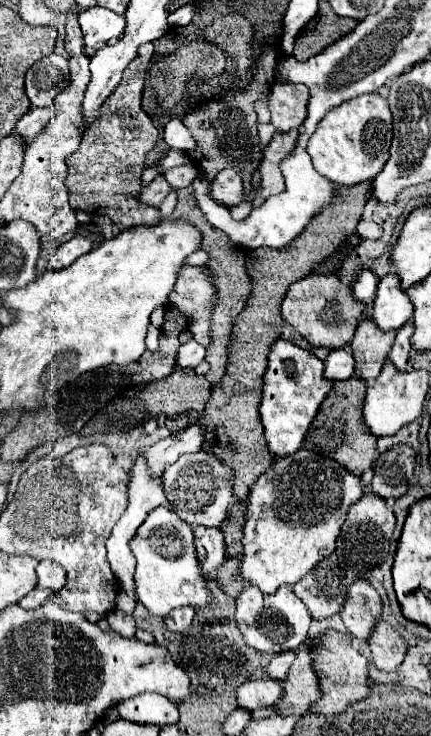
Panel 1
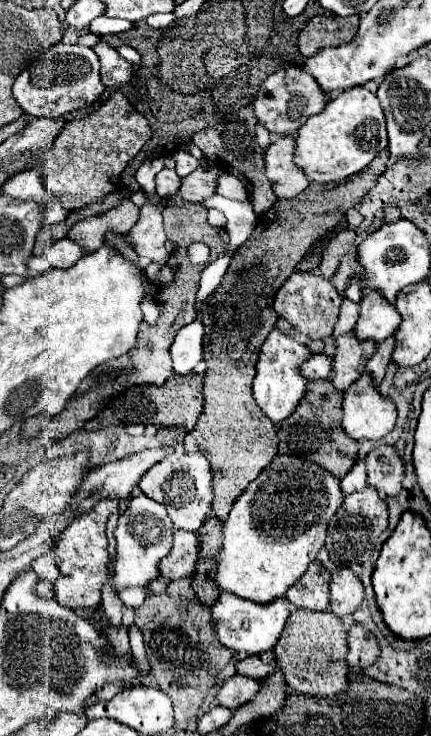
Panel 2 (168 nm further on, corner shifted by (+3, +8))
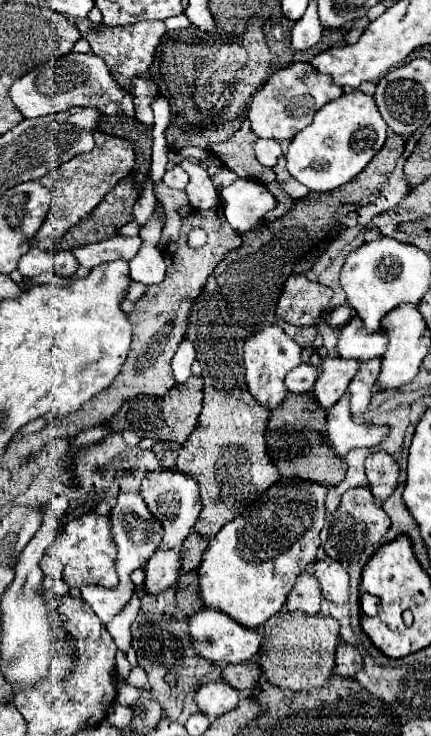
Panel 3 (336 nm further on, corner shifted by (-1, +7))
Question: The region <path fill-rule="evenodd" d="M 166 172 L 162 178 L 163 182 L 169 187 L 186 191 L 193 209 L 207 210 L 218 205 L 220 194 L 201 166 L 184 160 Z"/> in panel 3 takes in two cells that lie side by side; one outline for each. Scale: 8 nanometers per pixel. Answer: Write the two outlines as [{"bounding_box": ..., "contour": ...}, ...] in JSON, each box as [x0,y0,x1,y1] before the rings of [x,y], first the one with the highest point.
[{"bounding_box":[180,160,220,210],"contour":[[[184,160],[180,167],[189,174],[189,184],[186,191],[190,207],[197,210],[207,210],[216,207],[220,194],[215,190],[212,179],[199,165],[194,165],[190,160]]]},{"bounding_box":[162,165,190,190],"contour":[[[175,165],[171,171],[166,171],[165,176],[162,180],[169,187],[175,188],[177,190],[184,190],[189,184],[190,178],[189,174],[180,167],[180,165]]]}]

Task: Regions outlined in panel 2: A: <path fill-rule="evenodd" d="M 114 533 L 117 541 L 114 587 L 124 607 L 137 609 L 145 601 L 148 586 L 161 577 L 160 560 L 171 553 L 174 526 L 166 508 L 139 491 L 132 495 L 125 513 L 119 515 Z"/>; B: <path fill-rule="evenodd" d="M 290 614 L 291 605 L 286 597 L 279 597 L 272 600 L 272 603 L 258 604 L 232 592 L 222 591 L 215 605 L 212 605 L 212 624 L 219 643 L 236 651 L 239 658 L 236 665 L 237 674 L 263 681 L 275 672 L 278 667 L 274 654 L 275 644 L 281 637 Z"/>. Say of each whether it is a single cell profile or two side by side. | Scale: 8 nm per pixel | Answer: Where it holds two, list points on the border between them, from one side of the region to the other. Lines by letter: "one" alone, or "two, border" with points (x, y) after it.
A: two, border (145, 589), (141, 586), (124, 586), (117, 590)
B: two, border (273, 650), (262, 651), (239, 658)

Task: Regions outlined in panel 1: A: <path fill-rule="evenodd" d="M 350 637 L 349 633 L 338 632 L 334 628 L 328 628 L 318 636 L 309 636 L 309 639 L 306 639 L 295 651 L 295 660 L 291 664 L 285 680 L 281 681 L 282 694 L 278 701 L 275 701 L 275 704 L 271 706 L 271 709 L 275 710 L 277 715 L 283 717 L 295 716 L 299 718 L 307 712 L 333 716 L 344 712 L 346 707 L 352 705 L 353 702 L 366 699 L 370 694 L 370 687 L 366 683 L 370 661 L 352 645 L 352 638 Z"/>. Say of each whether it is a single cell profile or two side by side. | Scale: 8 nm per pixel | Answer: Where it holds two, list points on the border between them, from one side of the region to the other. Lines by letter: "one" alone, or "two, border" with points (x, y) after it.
A: two, border (310, 638), (308, 649), (311, 668), (317, 678), (320, 694), (309, 706), (309, 711)

